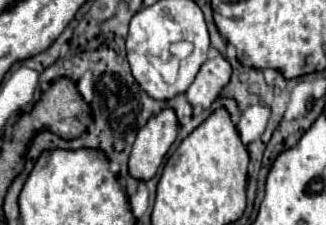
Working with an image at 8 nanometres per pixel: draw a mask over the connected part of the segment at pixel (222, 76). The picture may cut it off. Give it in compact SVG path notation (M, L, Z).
M213 53L199 69L195 81L187 89L187 99L191 105L201 105L203 109L209 109L211 103L221 93L223 85L229 83L231 77L231 65L221 53Z

